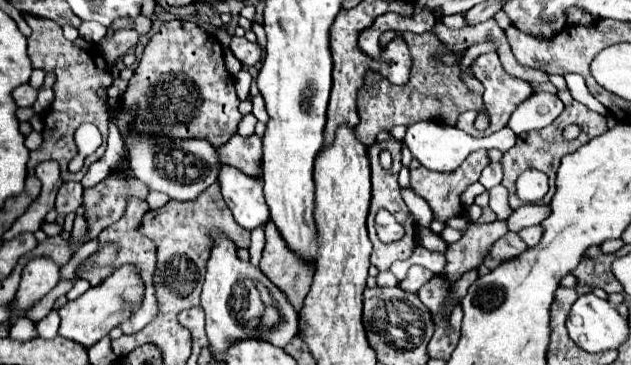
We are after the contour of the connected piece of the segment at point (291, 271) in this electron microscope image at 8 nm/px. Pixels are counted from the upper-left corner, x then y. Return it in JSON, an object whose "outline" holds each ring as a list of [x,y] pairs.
{"outline":[[[269,222],[265,226],[265,236],[267,244],[259,268],[275,286],[279,286],[287,294],[289,302],[297,310],[301,310],[303,298],[307,296],[315,274],[315,262],[291,252],[283,242],[275,222]]]}

